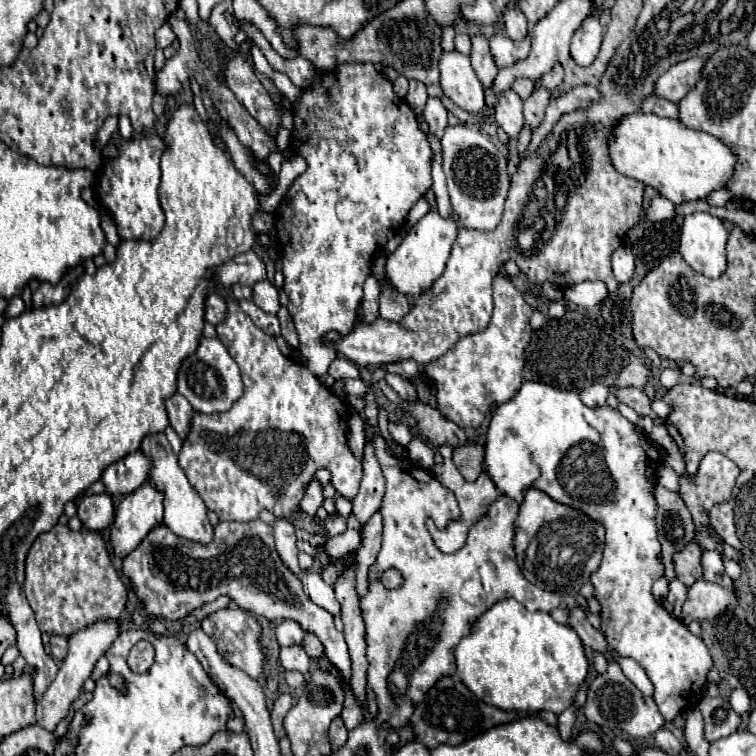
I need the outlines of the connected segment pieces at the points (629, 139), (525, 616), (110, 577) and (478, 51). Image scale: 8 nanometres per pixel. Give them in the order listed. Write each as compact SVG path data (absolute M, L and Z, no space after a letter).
M631 114L623 118L615 128L609 152L613 166L621 174L657 188L661 196L675 204L701 200L715 190L727 188L737 164L737 154L723 140L687 128L679 120L655 114Z
M505 598L493 604L475 624L475 630L461 638L457 650L457 674L463 684L485 704L493 704L507 712L539 712L549 710L561 714L573 704L575 694L589 672L589 658L581 638L573 628L557 624L547 612L527 612L523 604L513 598Z
M63 524L37 536L33 542L25 560L23 592L41 632L63 638L95 620L117 618L127 604L127 586L111 564L103 536L85 528L73 532Z
M475 34L475 36L471 36L471 44L473 44L471 64L473 64L481 84L485 88L489 88L497 76L497 66L495 66L491 52L489 52L489 40L483 34Z

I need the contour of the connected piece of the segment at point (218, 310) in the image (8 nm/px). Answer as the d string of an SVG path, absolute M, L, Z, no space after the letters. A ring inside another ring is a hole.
M211 292L205 302L205 320L211 324L221 324L221 320L225 320L225 312L227 312L227 300L217 292Z

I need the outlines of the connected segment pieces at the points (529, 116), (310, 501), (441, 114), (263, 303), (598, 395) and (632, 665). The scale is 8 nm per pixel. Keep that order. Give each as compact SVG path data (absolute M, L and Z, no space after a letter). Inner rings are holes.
M535 88L535 92L525 100L525 108L523 108L523 116L525 116L525 124L533 130L539 128L539 124L543 122L545 116L545 106L551 98L551 92L545 88Z
M313 480L309 486L307 486L307 492L301 500L301 510L309 516L315 516L317 514L317 508L323 506L323 496L321 496L321 486L317 480Z
M429 98L427 104L425 104L425 112L423 112L423 118L427 120L429 124L429 130L441 138L445 128L447 128L447 110L443 106L443 102L439 98Z
M269 280L257 282L253 286L253 302L267 314L275 314L279 310L279 298L275 286L269 284Z
M593 384L585 390L581 390L581 400L585 406L603 406L605 400L607 400L607 394L609 394L609 388L605 384Z
M615 654L615 658L617 658L617 662L619 662L623 674L625 674L645 696L651 696L651 694L653 694L653 684L651 684L651 680L649 680L649 676L645 674L645 670L643 670L635 660L631 660L631 658L621 658L621 656L617 656L617 654Z

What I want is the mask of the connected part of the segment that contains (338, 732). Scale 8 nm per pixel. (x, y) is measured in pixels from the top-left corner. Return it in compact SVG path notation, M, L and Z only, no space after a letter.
M335 718L331 722L331 726L329 726L329 738L331 738L331 746L333 748L341 748L345 744L345 740L347 740L347 728L345 728L345 724L343 724L341 718Z

